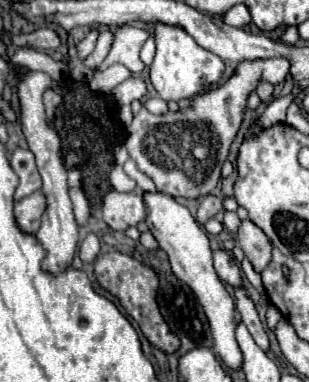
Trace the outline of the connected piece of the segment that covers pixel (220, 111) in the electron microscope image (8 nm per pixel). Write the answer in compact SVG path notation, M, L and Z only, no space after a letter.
M284 58L252 62L244 60L222 86L194 96L188 108L166 112L162 116L154 116L142 108L128 126L126 148L130 158L136 162L138 170L156 184L160 192L172 198L190 200L208 196L220 182L222 164L226 162L232 140L240 130L248 96L254 92L260 80L282 84L288 76L288 66L288 60Z

